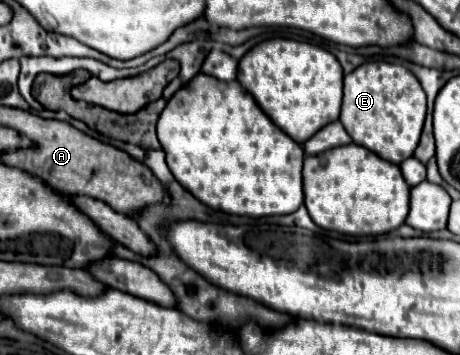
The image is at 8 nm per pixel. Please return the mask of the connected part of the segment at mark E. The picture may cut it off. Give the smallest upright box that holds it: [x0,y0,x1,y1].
[340,62,426,164]

